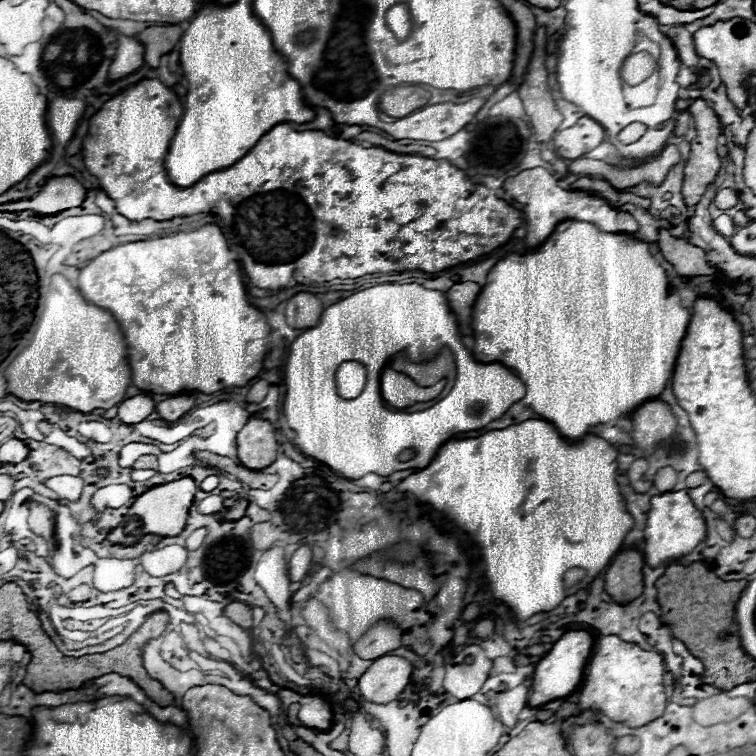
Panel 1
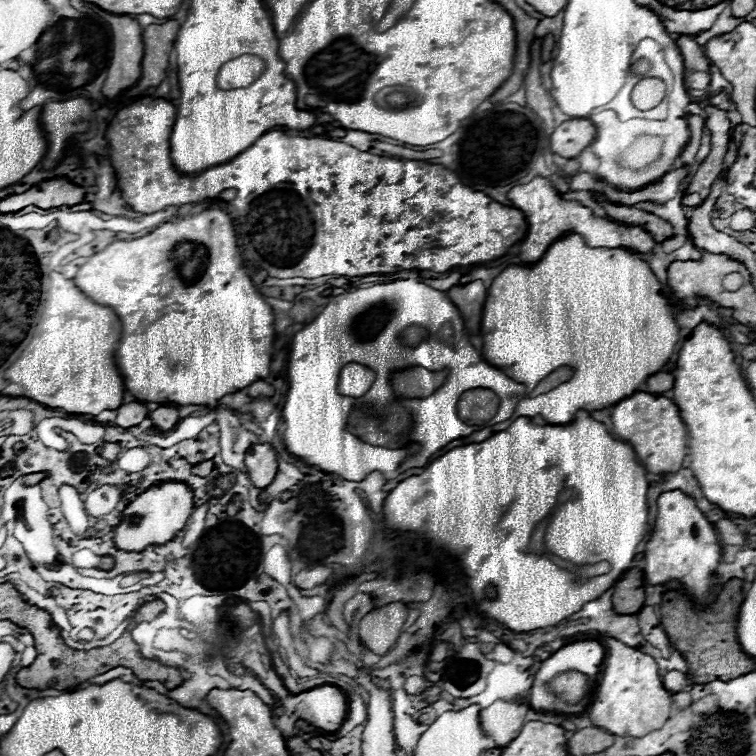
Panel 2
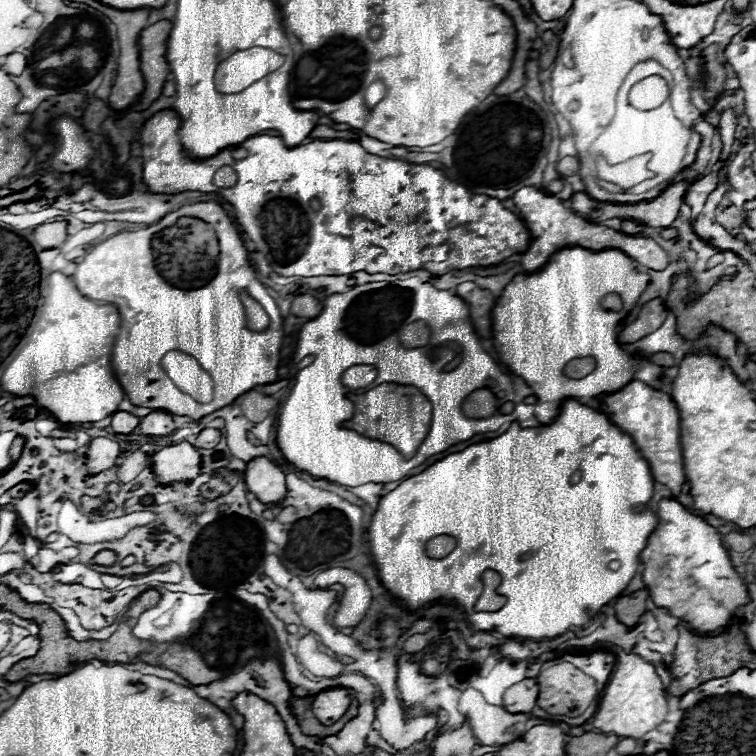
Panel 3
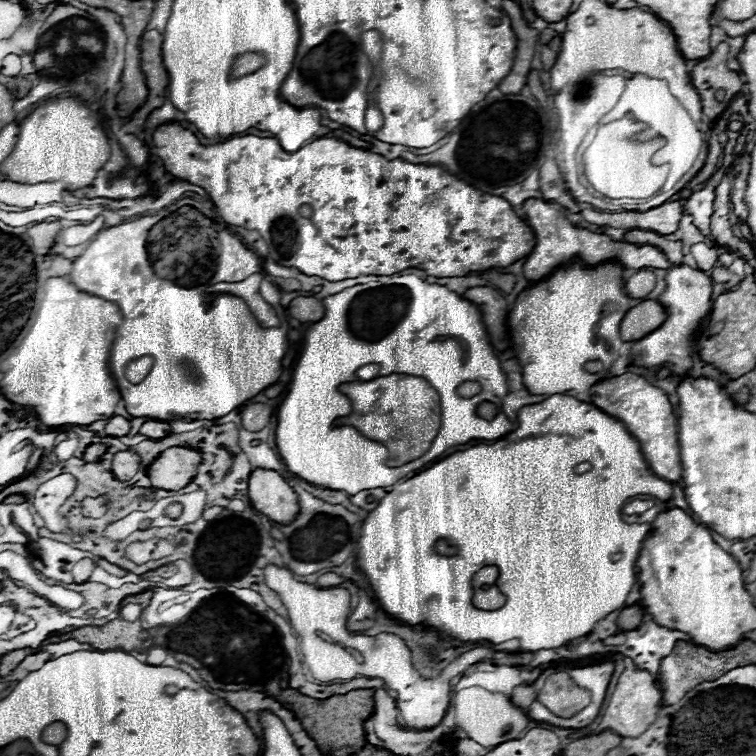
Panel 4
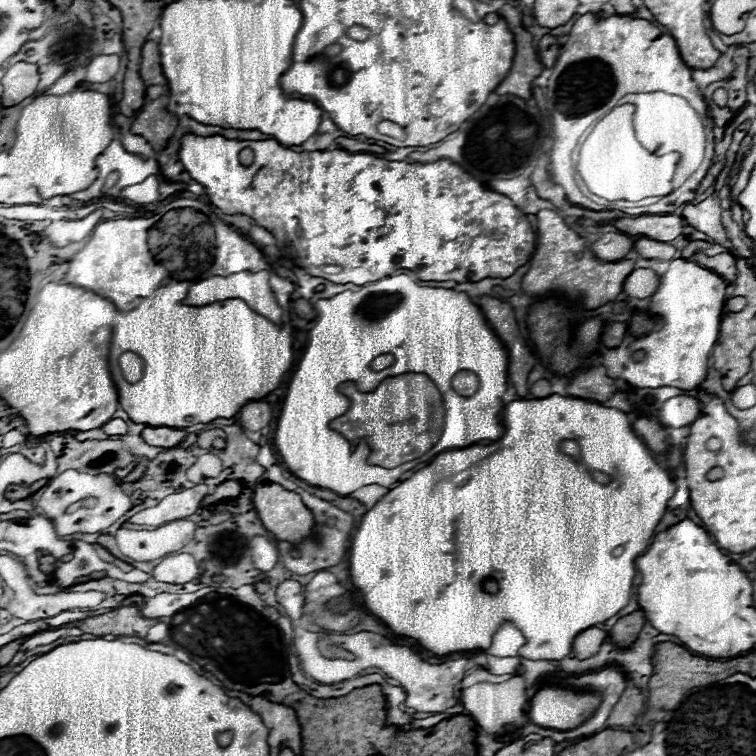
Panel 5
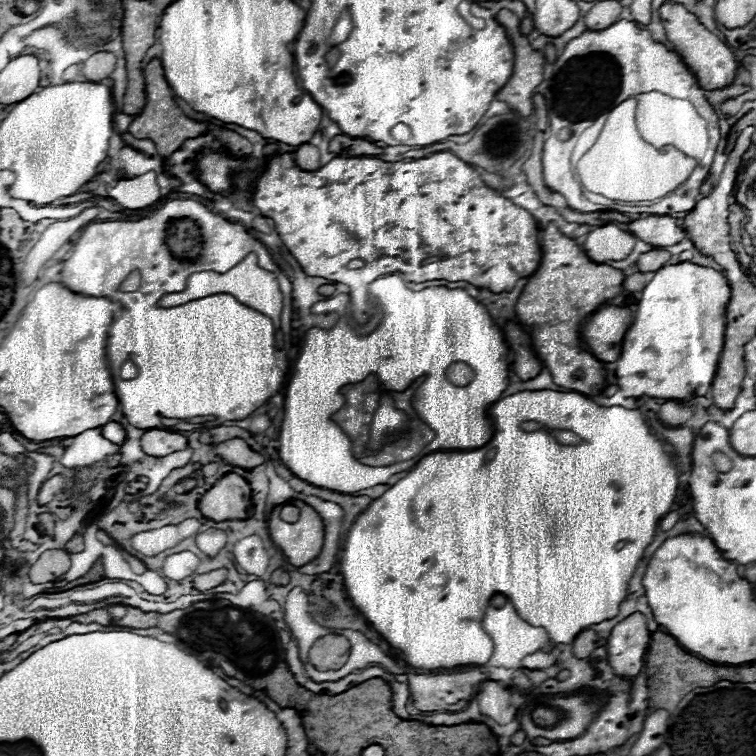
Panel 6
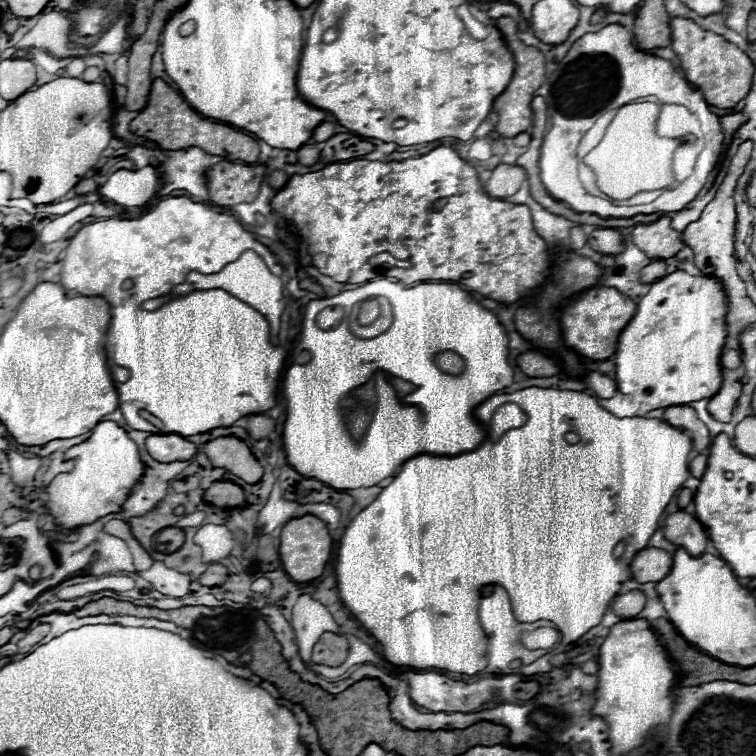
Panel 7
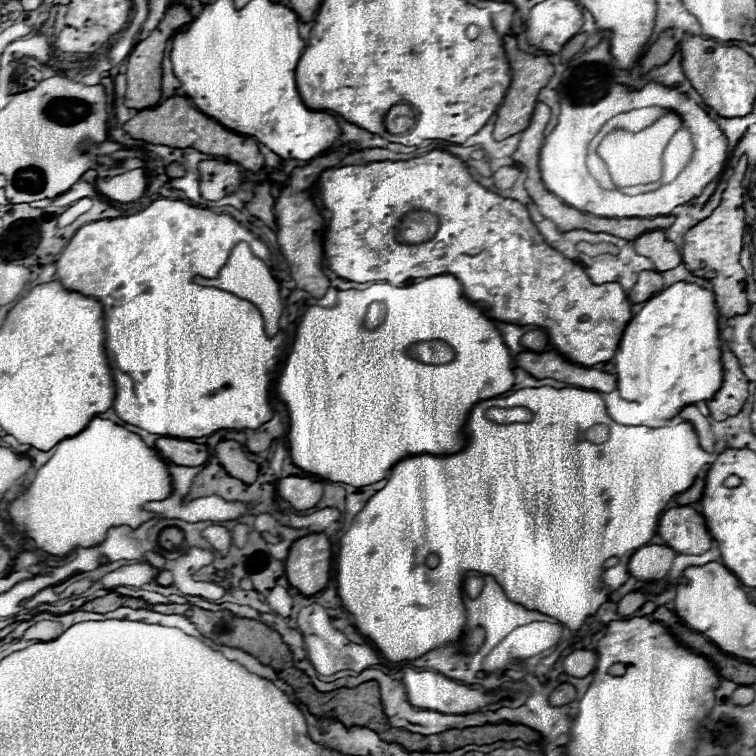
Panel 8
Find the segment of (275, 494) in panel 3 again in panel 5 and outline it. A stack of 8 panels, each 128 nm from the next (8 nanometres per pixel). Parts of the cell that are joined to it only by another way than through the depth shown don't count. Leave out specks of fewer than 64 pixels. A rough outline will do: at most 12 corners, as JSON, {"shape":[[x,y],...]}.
{"shape":[[258,484],[254,506],[278,540],[312,536],[314,516],[296,492]]}

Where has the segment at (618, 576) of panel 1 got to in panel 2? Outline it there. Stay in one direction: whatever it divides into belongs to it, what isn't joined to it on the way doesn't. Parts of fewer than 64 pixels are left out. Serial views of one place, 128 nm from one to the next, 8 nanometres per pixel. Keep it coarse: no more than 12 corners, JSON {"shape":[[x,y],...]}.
{"shape":[[628,570],[616,584],[618,614],[638,614],[644,606],[644,574]]}

